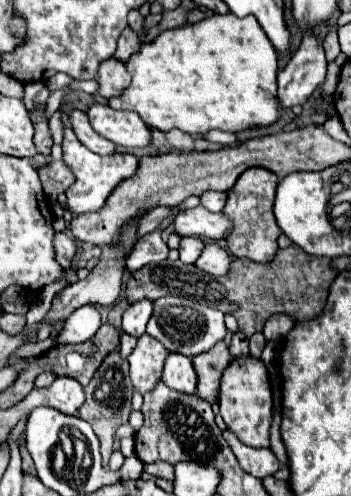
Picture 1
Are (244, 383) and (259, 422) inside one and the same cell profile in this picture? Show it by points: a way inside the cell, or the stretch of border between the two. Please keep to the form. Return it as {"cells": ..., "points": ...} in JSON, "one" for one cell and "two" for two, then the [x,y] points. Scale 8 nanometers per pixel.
{"cells":"one","points":[[247,403]]}

